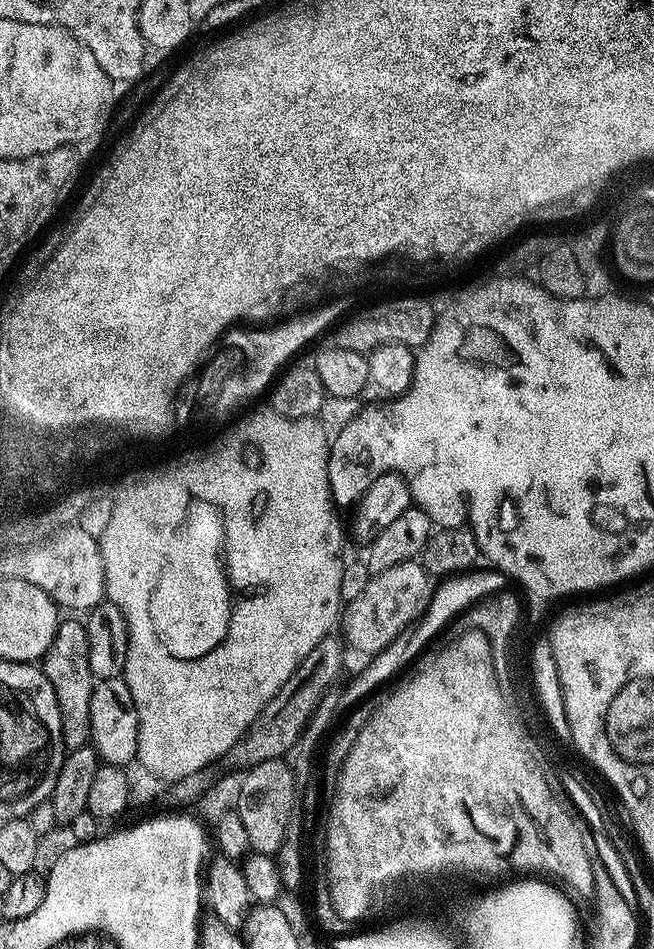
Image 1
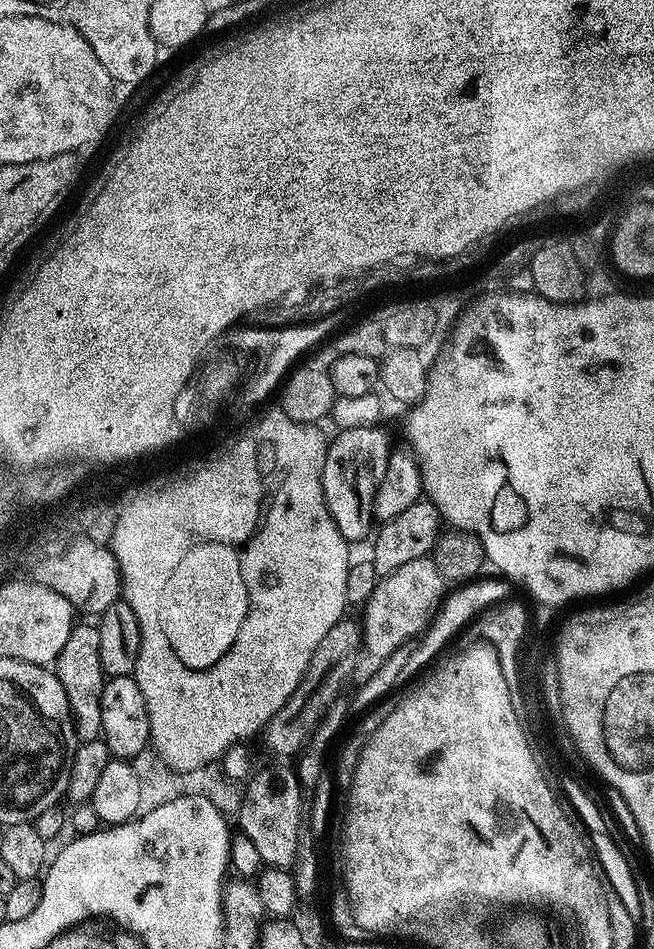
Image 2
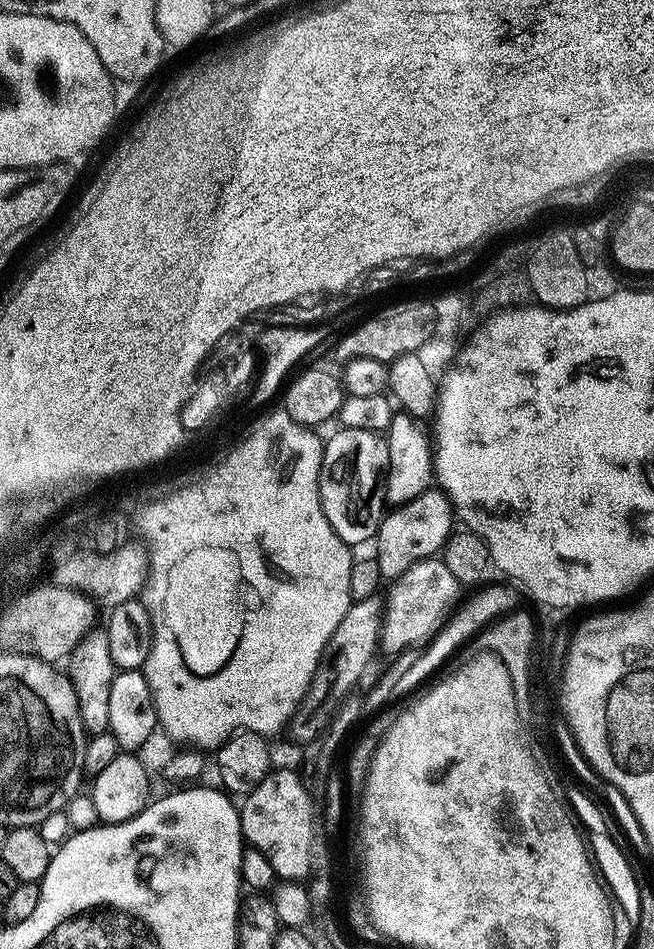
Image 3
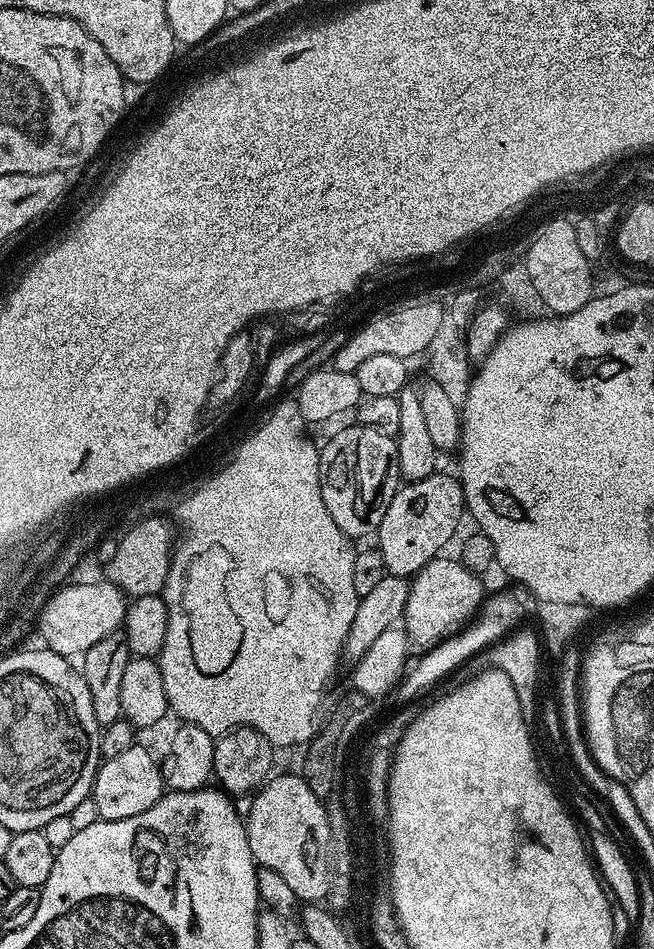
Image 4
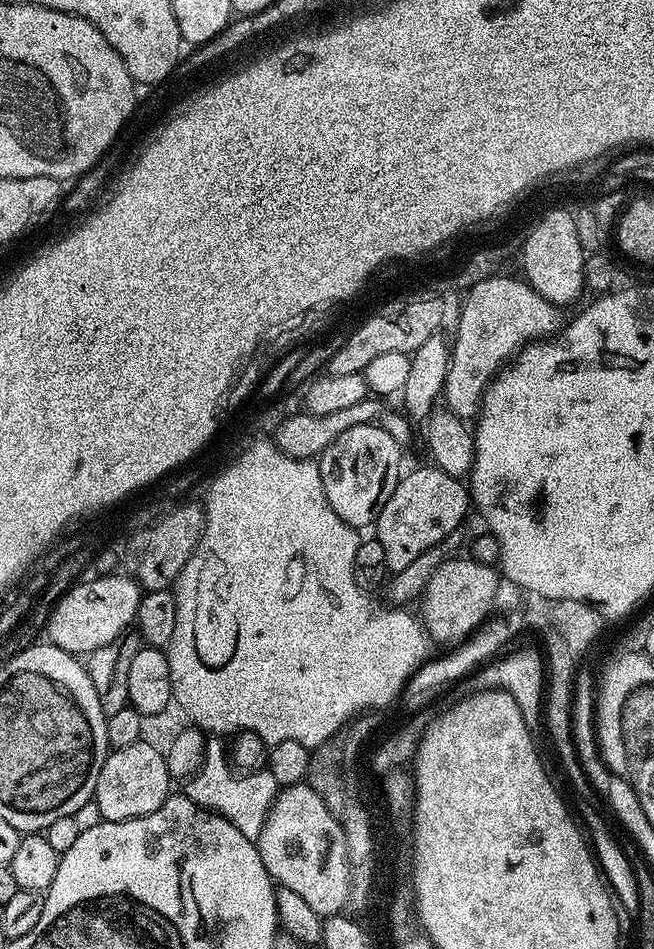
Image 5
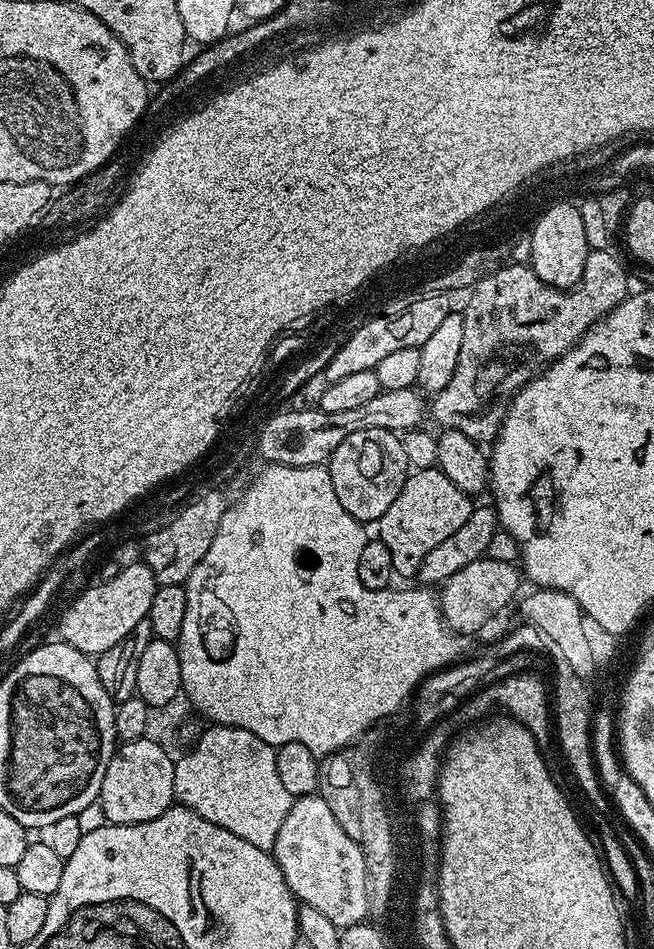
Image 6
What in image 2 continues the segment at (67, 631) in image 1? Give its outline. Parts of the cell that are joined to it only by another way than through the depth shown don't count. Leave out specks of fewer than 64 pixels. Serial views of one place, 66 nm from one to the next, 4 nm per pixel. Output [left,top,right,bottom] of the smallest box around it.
[54,623,106,742]

